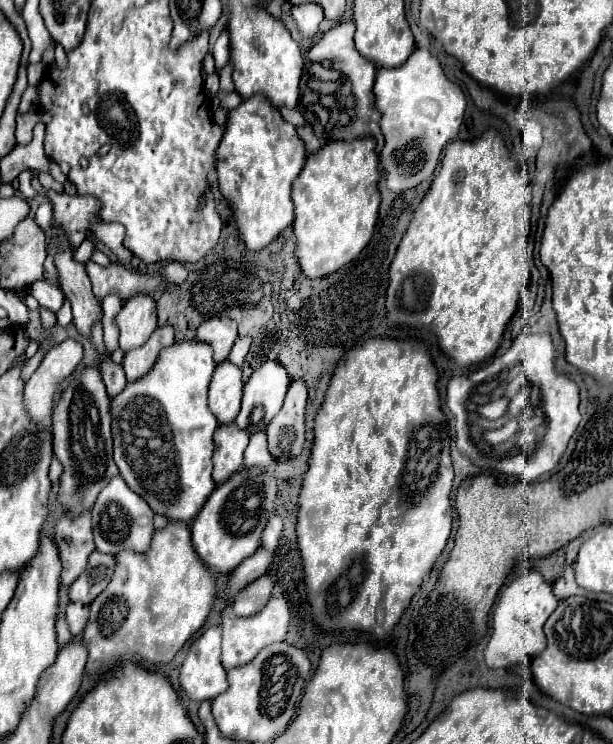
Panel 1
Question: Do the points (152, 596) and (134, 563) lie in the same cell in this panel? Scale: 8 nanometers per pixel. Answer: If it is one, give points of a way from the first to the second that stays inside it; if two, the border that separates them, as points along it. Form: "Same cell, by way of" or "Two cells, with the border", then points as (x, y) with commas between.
Same cell, by way of (152, 584)

